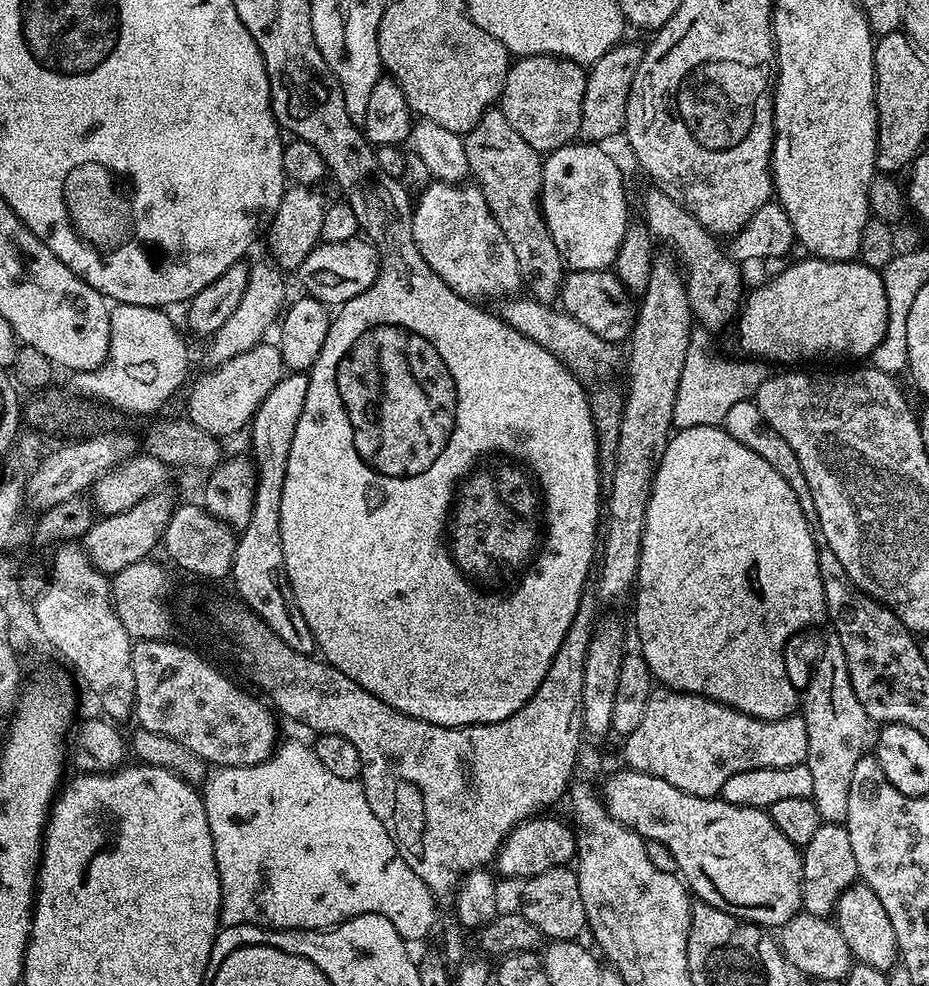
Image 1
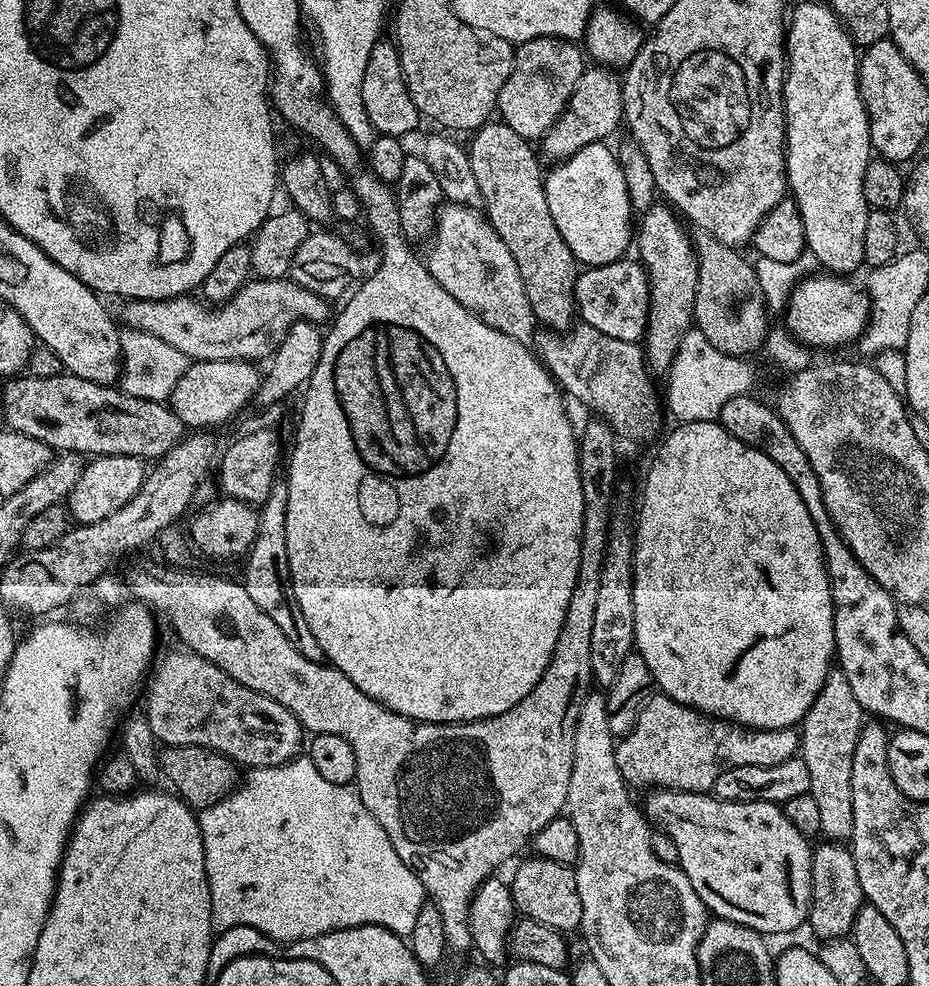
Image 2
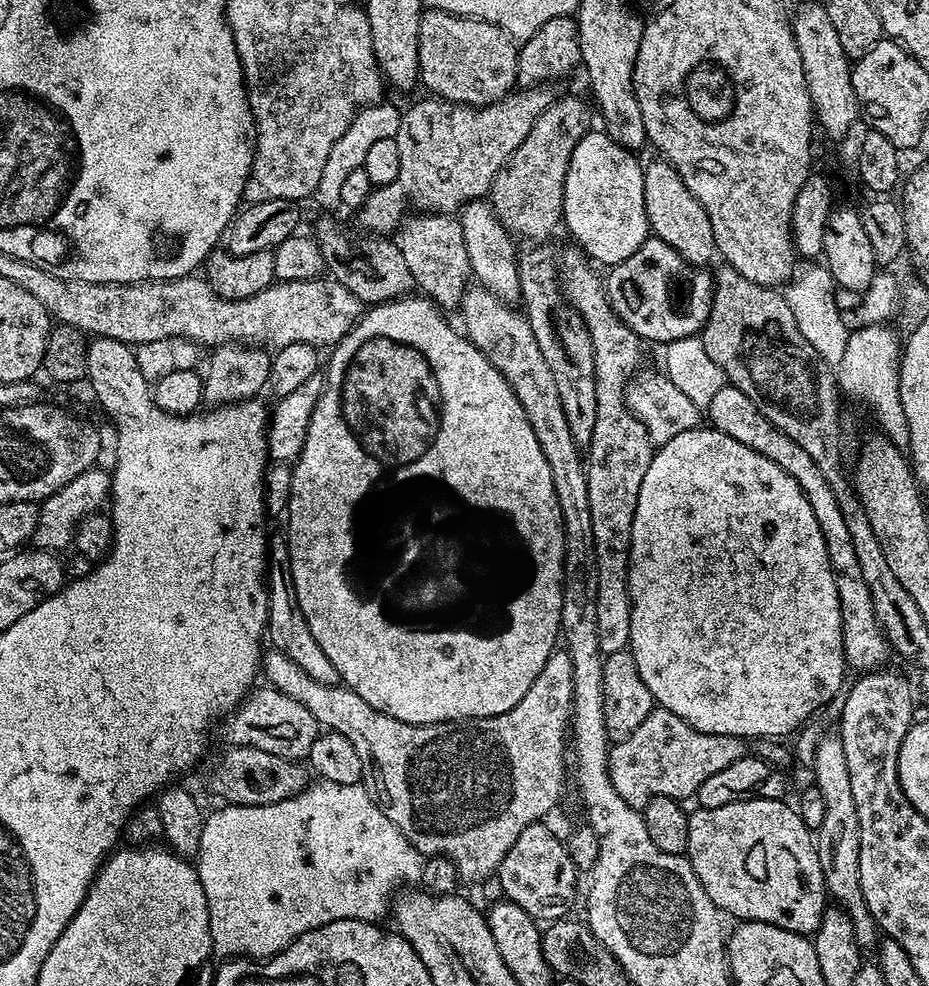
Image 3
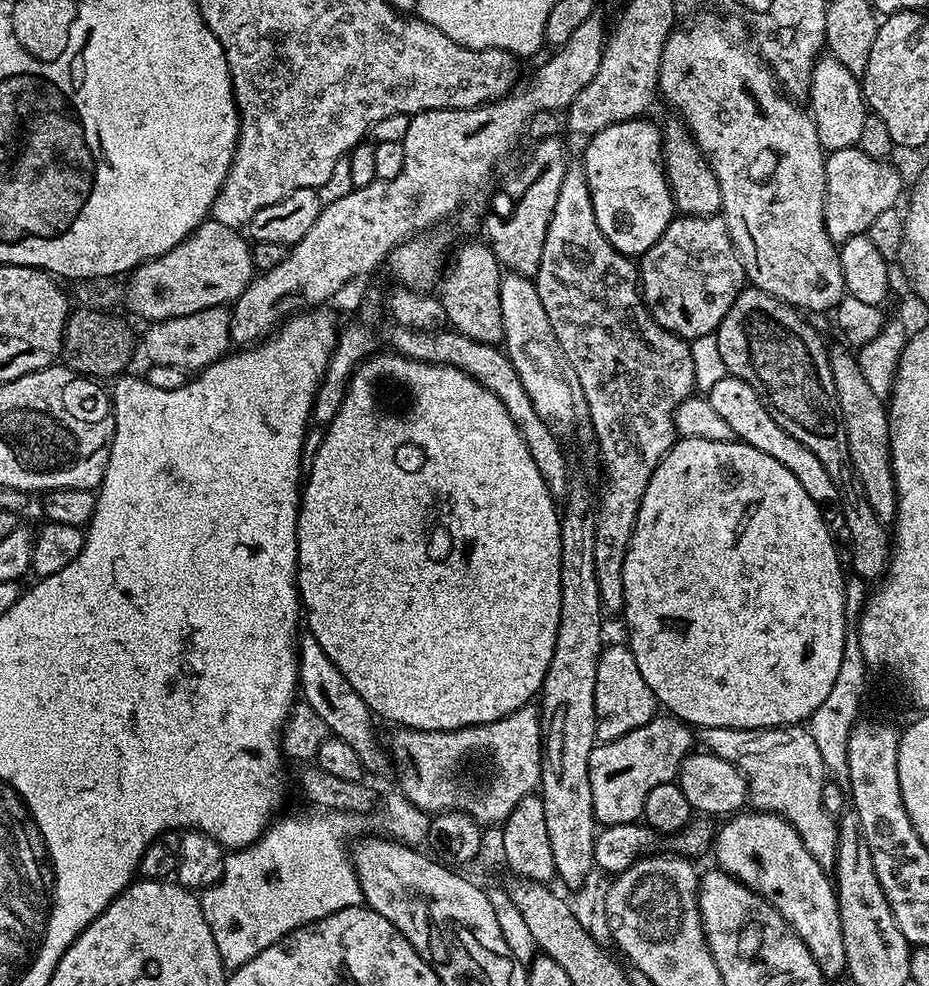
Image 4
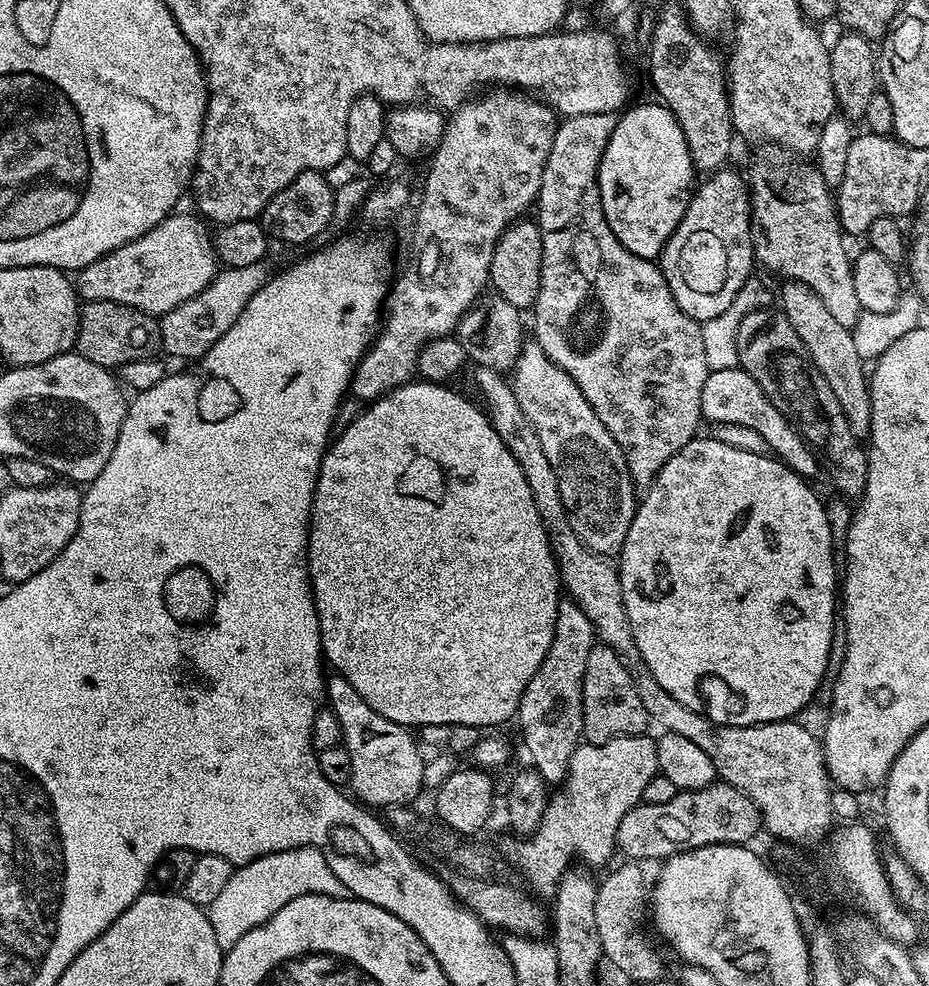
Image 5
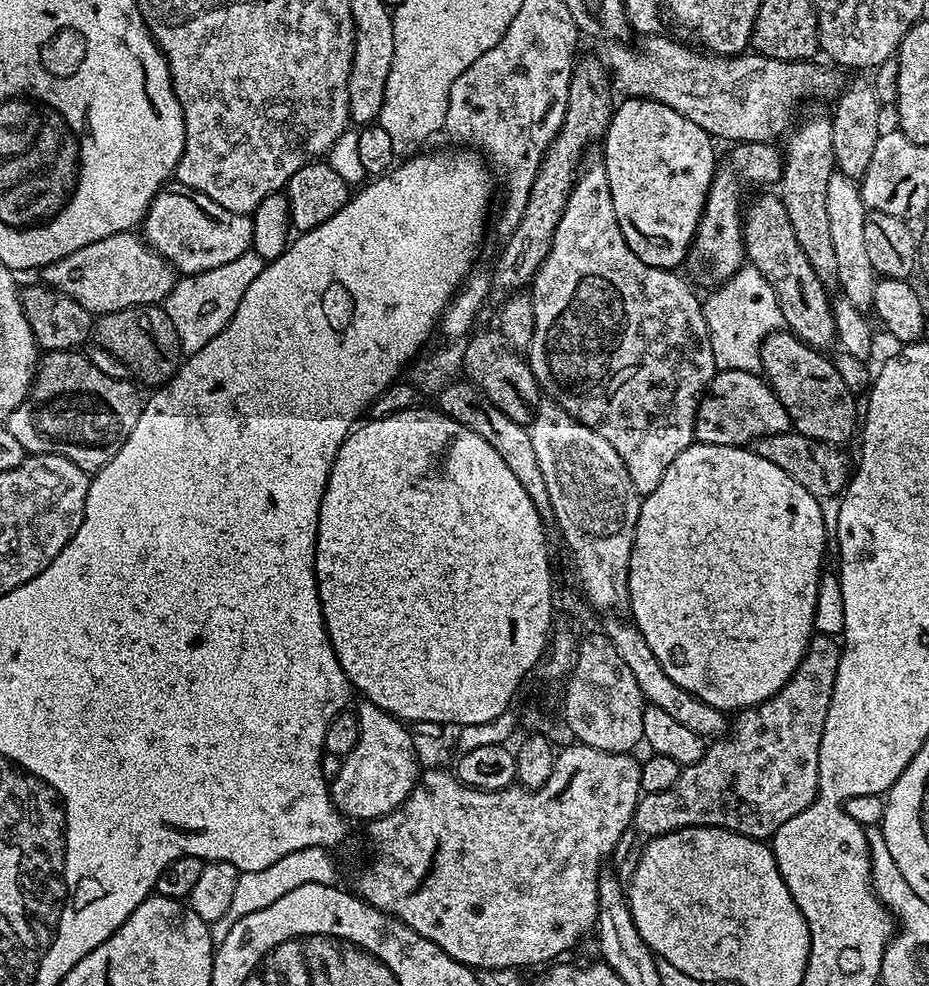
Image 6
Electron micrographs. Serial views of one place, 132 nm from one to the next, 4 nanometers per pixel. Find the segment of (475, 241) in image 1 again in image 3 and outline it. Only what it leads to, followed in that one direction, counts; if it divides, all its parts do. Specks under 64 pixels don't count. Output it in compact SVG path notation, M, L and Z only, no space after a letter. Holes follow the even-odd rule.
M481 286L465 288L458 305L459 312L464 319L463 331L468 339L503 374L526 410L534 438L538 438L538 446L542 446L542 454L550 464L564 518L564 548L594 548L587 467L582 449L574 442L574 434L570 434L570 425L562 410L562 398L554 383L554 373L550 371L550 362L542 358L542 350L538 350L538 341L534 339L534 330L530 330L528 317Z

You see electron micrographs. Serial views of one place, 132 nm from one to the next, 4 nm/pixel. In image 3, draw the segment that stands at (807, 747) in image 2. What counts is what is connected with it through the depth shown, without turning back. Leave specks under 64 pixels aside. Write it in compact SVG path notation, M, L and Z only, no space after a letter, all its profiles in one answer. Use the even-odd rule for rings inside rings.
M821 735L817 742L817 750L810 763L810 769L816 780L814 786L822 790L825 800L826 815L822 826L815 829L814 843L818 862L822 866L824 887L827 895L838 902L846 915L854 922L856 940L861 949L875 949L878 944L878 929L870 910L866 906L866 898L862 898L860 871L858 870L858 850L860 849L860 827L858 826L858 810L854 806L853 793L850 790L850 773L846 764L846 755L839 735Z

